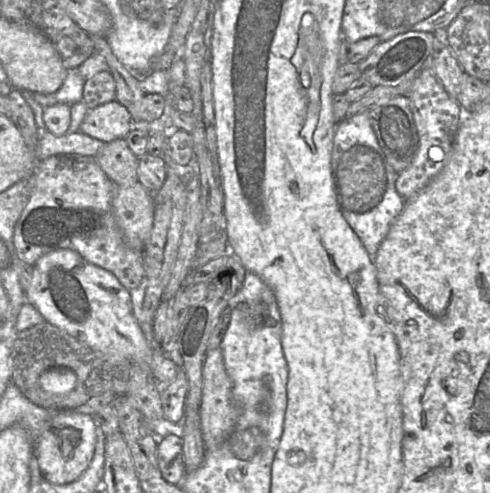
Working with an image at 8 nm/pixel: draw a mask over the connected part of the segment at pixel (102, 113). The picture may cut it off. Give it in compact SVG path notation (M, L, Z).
M111 101L89 109L80 131L102 143L108 143L124 139L134 126L129 111L119 102Z

